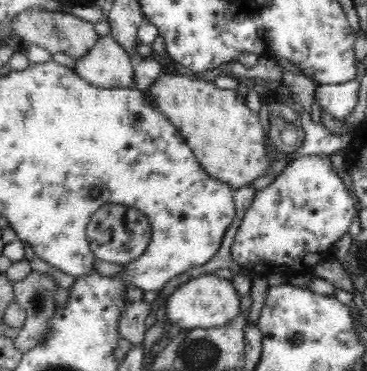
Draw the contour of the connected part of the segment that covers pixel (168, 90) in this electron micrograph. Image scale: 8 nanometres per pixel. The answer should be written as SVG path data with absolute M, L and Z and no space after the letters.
M162 74L150 85L146 98L148 103L160 110L166 116L166 120L178 129L198 159L202 170L216 181L222 181L232 189L238 190L244 186L248 187L255 179L264 176L265 172L273 166L274 154L278 150L274 148L274 145L266 146L259 114L246 106L246 99L236 90L221 89L216 87L214 82L191 78L187 74Z

